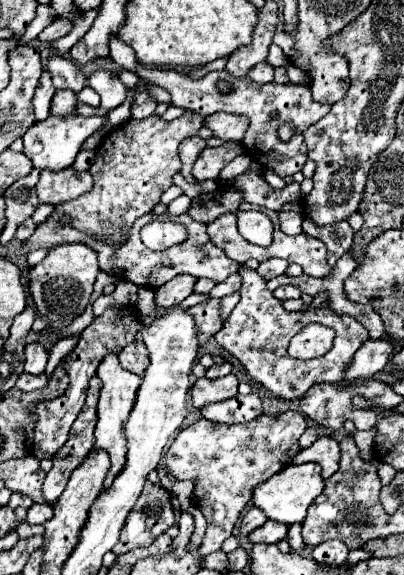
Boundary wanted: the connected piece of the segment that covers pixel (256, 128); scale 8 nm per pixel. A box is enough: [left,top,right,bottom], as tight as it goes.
[110,36,330,178]

